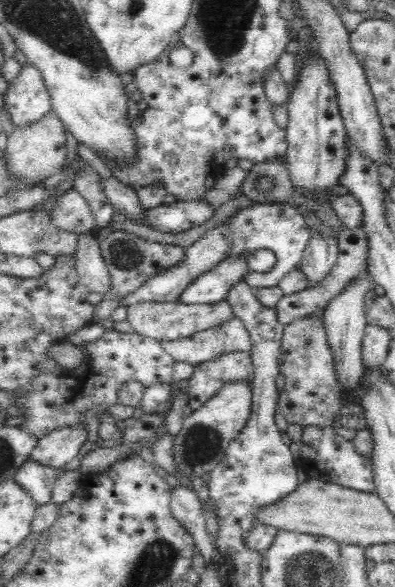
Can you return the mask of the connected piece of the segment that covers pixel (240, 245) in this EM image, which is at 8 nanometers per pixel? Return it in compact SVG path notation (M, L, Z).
M252 202L247 207L232 213L224 222L224 226L227 227L227 235L230 239L230 247L224 259L246 258L248 253L252 253L255 249L270 249L276 254L276 265L270 271L262 273L250 270L244 275L242 280L252 288L276 286L289 271L298 269L302 251L311 235L305 217L290 204L262 205Z

